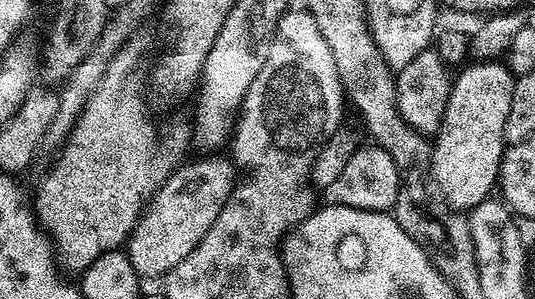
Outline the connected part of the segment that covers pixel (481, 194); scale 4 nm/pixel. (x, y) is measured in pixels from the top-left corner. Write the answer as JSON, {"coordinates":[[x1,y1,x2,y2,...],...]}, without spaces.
{"coordinates":[[496,60,470,62,453,77,442,125,432,140,430,174,437,195,452,208,469,210,491,199,504,151,504,122,516,77]]}

